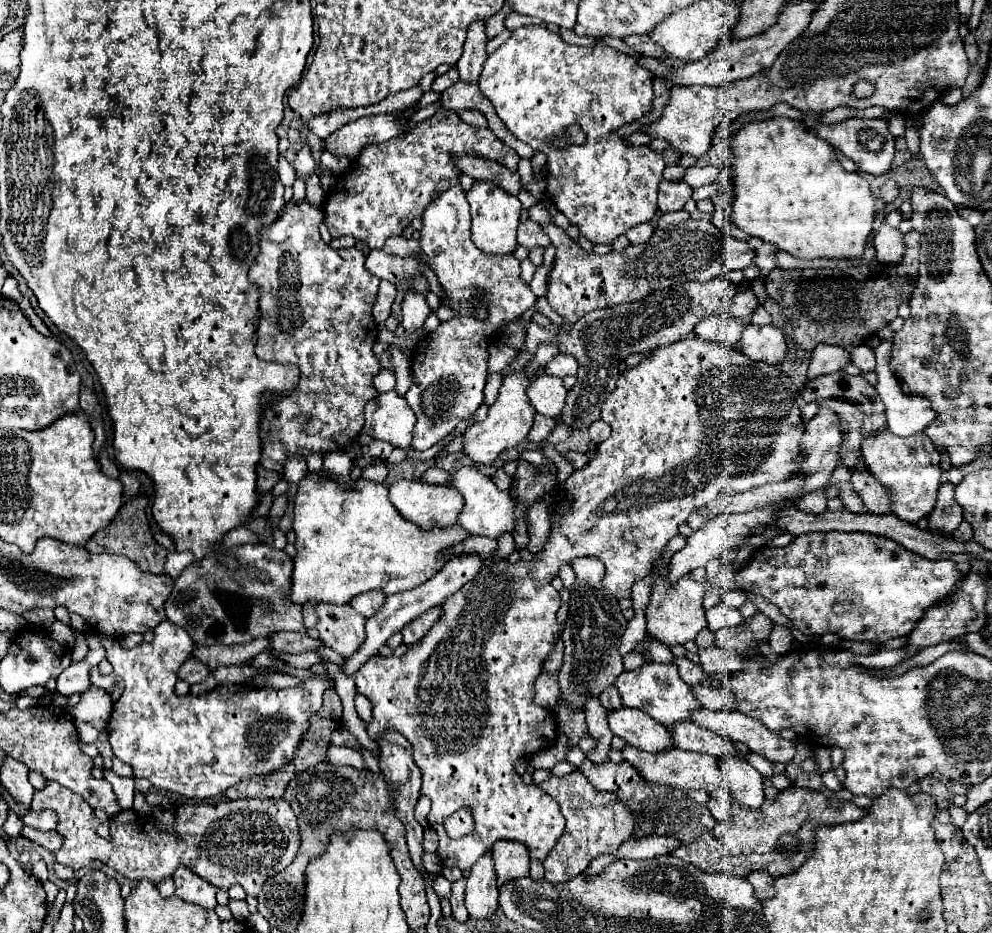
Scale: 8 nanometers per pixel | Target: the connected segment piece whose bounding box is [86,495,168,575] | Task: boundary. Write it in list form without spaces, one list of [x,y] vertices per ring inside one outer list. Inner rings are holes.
[[[138,495],[134,497],[126,507],[122,507],[114,521],[110,523],[110,529],[102,529],[98,531],[88,543],[86,543],[86,549],[90,553],[116,553],[116,555],[124,555],[128,559],[132,559],[142,571],[150,571],[150,573],[156,573],[160,575],[162,569],[164,569],[164,563],[166,563],[166,555],[168,555],[168,549],[164,549],[162,545],[158,545],[152,537],[152,531],[150,531],[150,525],[148,525],[148,517],[146,517],[146,503],[148,499],[144,495]]]

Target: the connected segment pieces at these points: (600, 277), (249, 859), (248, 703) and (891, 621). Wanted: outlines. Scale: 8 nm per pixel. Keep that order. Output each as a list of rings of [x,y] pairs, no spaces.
[[[688,219],[668,229],[658,229],[650,241],[642,245],[628,245],[626,249],[612,251],[608,255],[586,253],[554,223],[542,223],[542,229],[556,247],[554,267],[548,275],[546,299],[564,319],[560,325],[562,329],[570,329],[578,319],[594,309],[638,301],[674,283],[684,283],[690,279],[706,283],[730,271],[744,269],[754,261],[756,255],[744,241],[734,237],[726,237],[722,241],[722,231],[706,219]]]
[[[48,781],[46,789],[34,793],[32,809],[50,809],[58,815],[58,827],[54,831],[64,839],[56,853],[58,863],[78,871],[92,861],[102,861],[132,881],[148,879],[154,885],[172,877],[178,867],[186,867],[216,889],[230,889],[230,885],[240,883],[246,895],[258,897],[264,881],[286,869],[300,845],[296,815],[284,799],[240,799],[202,805],[176,803],[174,833],[160,829],[152,815],[128,809],[110,817],[112,841],[96,835],[98,819],[92,807],[80,795],[54,781]]]
[[[162,621],[156,629],[154,629],[154,641],[152,643],[146,643],[142,641],[138,647],[134,647],[132,651],[126,651],[124,647],[120,647],[120,643],[114,639],[114,637],[104,637],[102,635],[102,643],[106,647],[106,653],[108,653],[108,661],[113,667],[114,673],[118,676],[122,676],[125,688],[122,697],[114,703],[114,711],[112,711],[112,717],[110,717],[110,725],[108,725],[108,737],[110,737],[110,745],[112,745],[112,751],[118,759],[122,759],[124,763],[128,763],[134,771],[134,777],[142,777],[142,779],[148,779],[156,791],[160,793],[180,793],[184,797],[192,797],[192,799],[208,799],[208,797],[218,797],[222,793],[226,793],[228,787],[240,783],[242,779],[248,779],[248,777],[256,777],[256,775],[270,775],[270,771],[278,771],[282,767],[286,767],[286,763],[292,763],[300,743],[302,743],[302,735],[308,731],[310,727],[310,717],[322,707],[322,695],[324,691],[328,689],[326,681],[328,677],[312,677],[312,679],[306,679],[302,685],[294,687],[294,689],[252,689],[248,685],[218,685],[214,687],[212,691],[204,693],[204,695],[182,695],[178,697],[174,693],[174,683],[176,683],[176,671],[178,667],[190,659],[190,651],[194,649],[194,641],[190,639],[190,635],[186,635],[186,631],[182,631],[182,627],[170,623],[170,621]]]
[[[828,531],[828,533],[806,533],[806,535],[798,535],[794,539],[794,543],[786,545],[786,547],[762,547],[758,549],[750,561],[734,575],[734,583],[744,589],[744,591],[750,591],[750,593],[756,593],[760,595],[762,599],[766,599],[768,603],[776,605],[780,609],[782,615],[786,615],[796,629],[800,629],[804,635],[824,635],[824,633],[836,633],[840,639],[854,639],[854,641],[860,641],[860,643],[884,643],[888,639],[894,639],[894,637],[906,637],[910,635],[910,631],[916,627],[916,623],[922,619],[922,615],[934,607],[934,605],[940,605],[944,603],[958,587],[962,579],[962,573],[958,571],[956,563],[954,561],[948,561],[948,559],[940,559],[940,561],[928,561],[928,559],[922,559],[920,555],[912,553],[912,551],[906,551],[902,549],[902,545],[894,543],[892,539],[886,539],[886,537],[878,537],[878,535],[870,535],[870,533],[842,533],[842,531]]]

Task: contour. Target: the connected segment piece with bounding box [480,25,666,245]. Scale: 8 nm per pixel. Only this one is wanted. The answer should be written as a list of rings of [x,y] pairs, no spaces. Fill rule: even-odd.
[[[524,25],[512,31],[512,37],[488,55],[484,63],[480,91],[488,101],[492,101],[496,115],[502,119],[506,129],[516,135],[516,139],[546,155],[546,167],[550,171],[546,177],[546,193],[556,203],[558,211],[562,211],[572,225],[580,227],[580,235],[594,245],[612,245],[616,237],[624,235],[634,225],[648,223],[658,211],[658,183],[662,181],[662,171],[666,167],[662,153],[652,151],[650,145],[630,145],[618,135],[622,125],[638,121],[652,111],[652,79],[652,71],[608,45],[568,45],[558,33],[538,25]],[[572,123],[580,125],[586,135],[582,145],[572,145],[568,149],[548,145],[548,137],[562,135]]]

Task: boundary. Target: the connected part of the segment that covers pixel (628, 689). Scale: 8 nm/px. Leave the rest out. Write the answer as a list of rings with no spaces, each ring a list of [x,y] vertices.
[[[646,661],[640,669],[636,671],[624,671],[618,679],[616,679],[616,687],[620,689],[620,697],[622,703],[626,707],[634,707],[640,709],[644,713],[648,713],[652,719],[656,719],[658,723],[670,727],[678,721],[690,721],[692,711],[700,709],[702,705],[698,703],[698,699],[694,699],[692,695],[692,687],[686,685],[680,675],[678,675],[678,667],[676,665],[666,665],[666,663],[654,663],[654,661]]]

